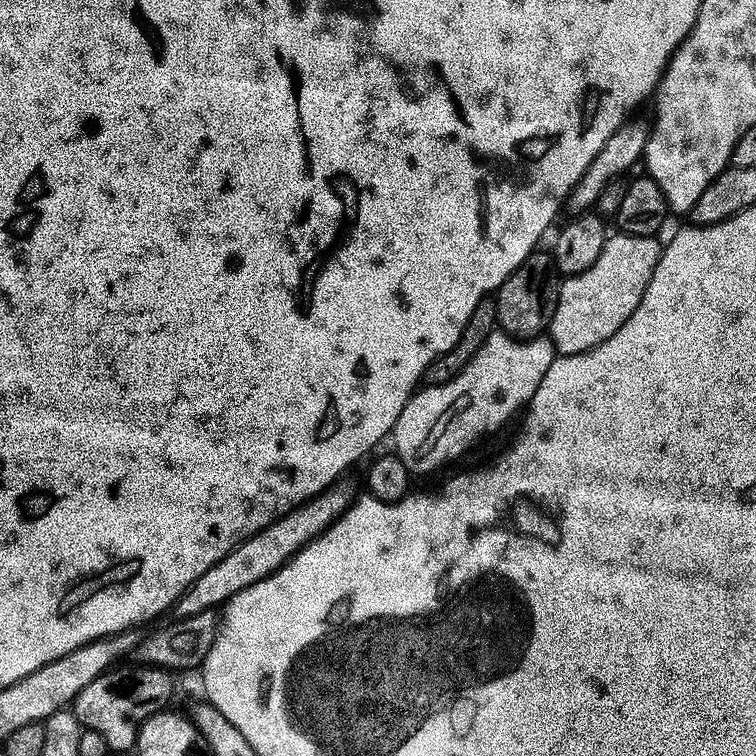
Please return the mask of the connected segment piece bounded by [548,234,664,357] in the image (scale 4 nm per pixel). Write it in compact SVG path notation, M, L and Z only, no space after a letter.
M616 234L609 237L606 246L602 250L602 256L598 262L585 272L585 274L569 277L563 281L560 290L559 304L555 310L555 316L549 324L549 335L552 344L556 348L557 355L581 356L582 353L592 352L600 345L604 345L614 334L618 334L622 326L633 317L646 290L653 280L654 270L657 269L663 252L661 241L655 237L646 239L637 236Z

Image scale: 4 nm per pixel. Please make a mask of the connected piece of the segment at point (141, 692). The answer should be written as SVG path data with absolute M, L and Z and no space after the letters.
M143 666L133 667L133 672L130 669L124 668L119 672L119 670L113 670L105 674L105 676L100 676L94 682L90 682L90 686L86 686L86 690L82 690L82 694L78 694L78 698L76 699L76 703L74 705L74 711L76 714L76 718L80 723L80 727L87 730L89 733L92 732L96 736L101 736L104 739L104 744L109 748L112 752L129 752L131 753L136 746L136 740L140 737L140 725L144 724L145 721L151 718L151 716L155 716L157 712L165 711L169 707L168 704L172 700L172 695L176 692L176 680L177 677L173 675L173 673L169 672L167 668L146 668Z

